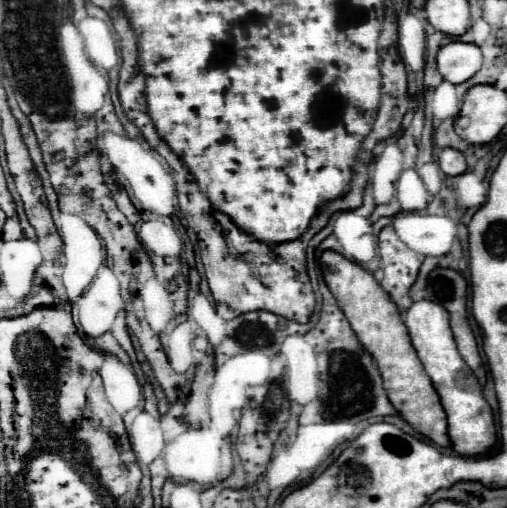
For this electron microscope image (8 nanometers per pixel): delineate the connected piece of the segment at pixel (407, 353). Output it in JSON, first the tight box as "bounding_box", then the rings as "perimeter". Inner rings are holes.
{"bounding_box":[321,251,451,449],"perimeter":[[[325,251],[321,255],[321,267],[323,267],[325,283],[335,295],[341,311],[349,319],[357,339],[373,355],[393,407],[417,433],[425,435],[427,439],[431,439],[433,443],[441,447],[451,449],[445,409],[441,409],[441,399],[437,397],[437,391],[433,389],[433,383],[429,375],[425,373],[421,359],[417,357],[417,351],[413,349],[413,343],[409,341],[409,331],[395,303],[391,301],[391,297],[381,289],[373,273],[365,271],[363,267],[345,259],[343,255],[335,251]]]}

